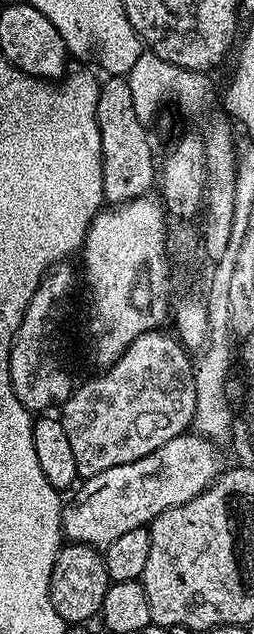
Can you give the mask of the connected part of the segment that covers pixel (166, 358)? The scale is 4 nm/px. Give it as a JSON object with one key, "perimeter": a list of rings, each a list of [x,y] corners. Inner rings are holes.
{"perimeter":[[[162,331],[140,334],[115,364],[99,371],[102,373],[87,384],[79,383],[60,406],[79,477],[136,462],[191,427],[196,412],[192,356],[181,340]]]}

